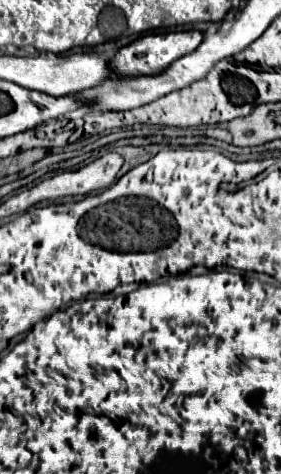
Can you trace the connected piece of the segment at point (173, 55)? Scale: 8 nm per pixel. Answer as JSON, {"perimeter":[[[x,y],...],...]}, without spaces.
{"perimeter":[[[189,29],[189,31],[167,31],[167,33],[153,33],[145,35],[131,45],[119,49],[119,53],[113,57],[117,61],[117,75],[157,75],[163,69],[167,69],[173,61],[177,61],[181,55],[187,55],[199,47],[203,41],[203,33]]]}

